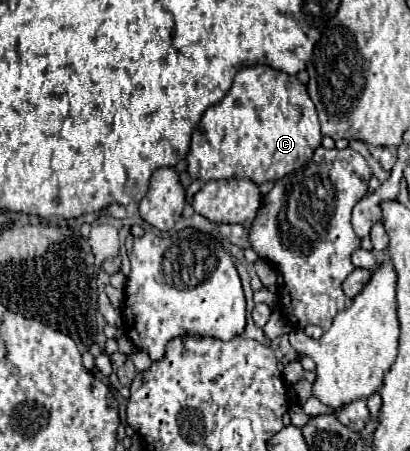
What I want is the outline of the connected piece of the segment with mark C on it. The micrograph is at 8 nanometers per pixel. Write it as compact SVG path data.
M255 65L241 69L223 101L205 111L201 125L193 133L187 171L191 179L201 179L203 183L241 177L261 185L303 167L319 145L317 111L305 85L293 75Z

